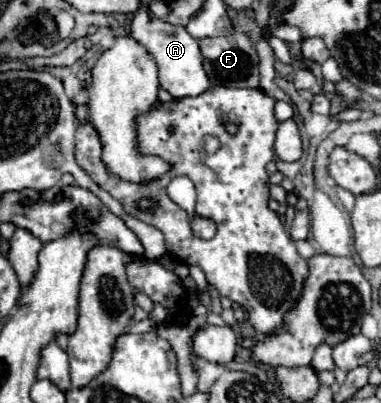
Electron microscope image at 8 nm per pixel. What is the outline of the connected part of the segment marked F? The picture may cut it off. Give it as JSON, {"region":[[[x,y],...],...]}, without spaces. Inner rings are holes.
{"region":[[[234,31],[224,37],[204,37],[200,39],[200,51],[204,57],[204,71],[212,85],[258,87],[258,53],[244,33]]]}

